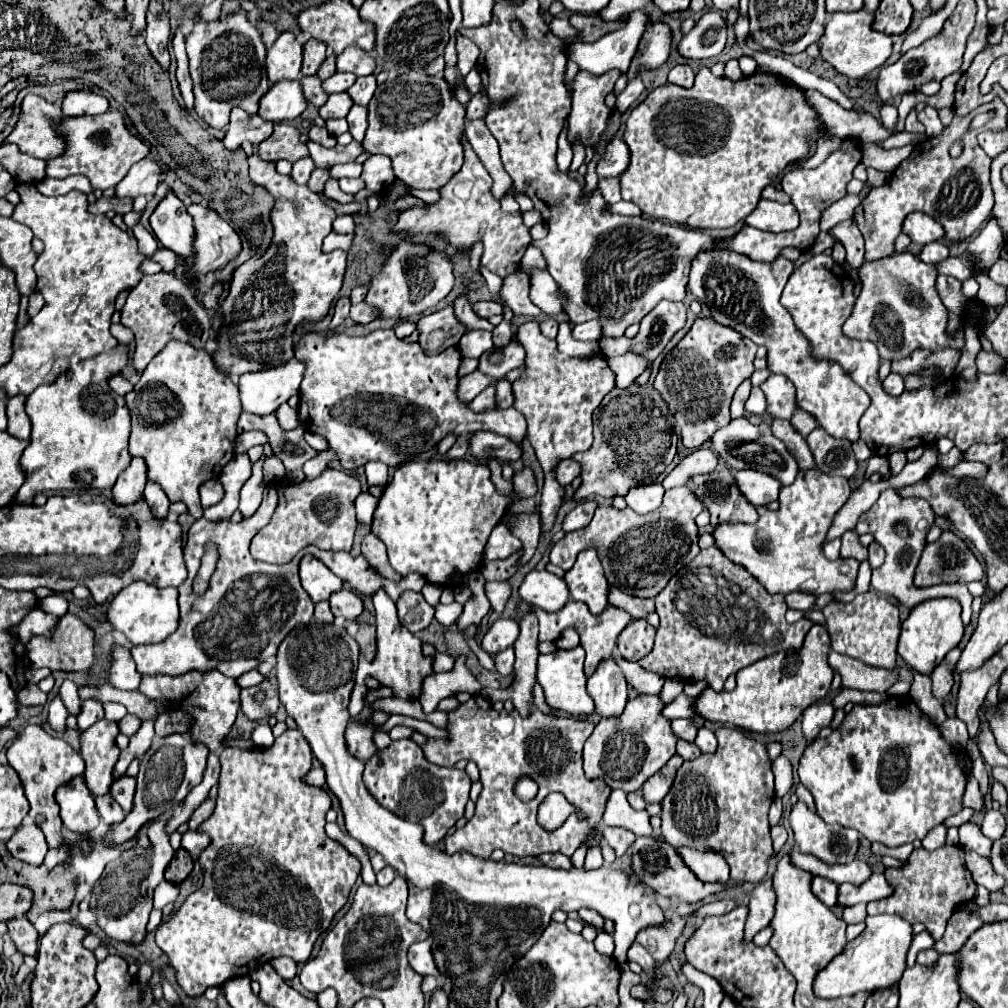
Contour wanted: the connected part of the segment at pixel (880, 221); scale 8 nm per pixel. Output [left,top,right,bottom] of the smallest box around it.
[856,98,1006,260]

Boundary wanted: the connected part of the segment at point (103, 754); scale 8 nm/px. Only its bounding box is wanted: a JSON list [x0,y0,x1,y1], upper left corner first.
[82,720,118,794]

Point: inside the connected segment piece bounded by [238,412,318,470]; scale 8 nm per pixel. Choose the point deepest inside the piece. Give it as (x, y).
(289, 445)

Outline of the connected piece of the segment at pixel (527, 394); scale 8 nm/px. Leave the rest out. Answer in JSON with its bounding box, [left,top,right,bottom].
[512,322,616,532]

